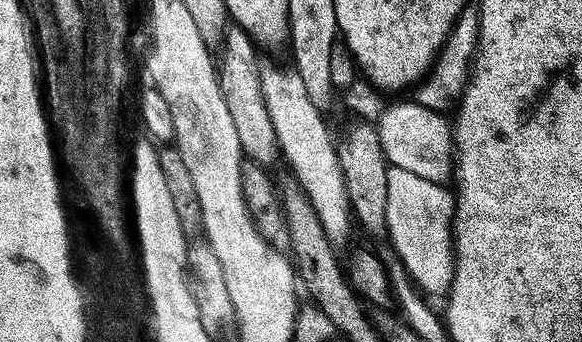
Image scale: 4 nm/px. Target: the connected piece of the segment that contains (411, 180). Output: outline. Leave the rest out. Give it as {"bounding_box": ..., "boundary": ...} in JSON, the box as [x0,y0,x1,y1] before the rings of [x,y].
{"bounding_box":[387,168,455,296],"boundary":[[[404,168],[387,169],[387,242],[401,258],[414,286],[429,296],[444,295],[453,282],[455,198],[444,189],[442,183],[425,180]]]}

